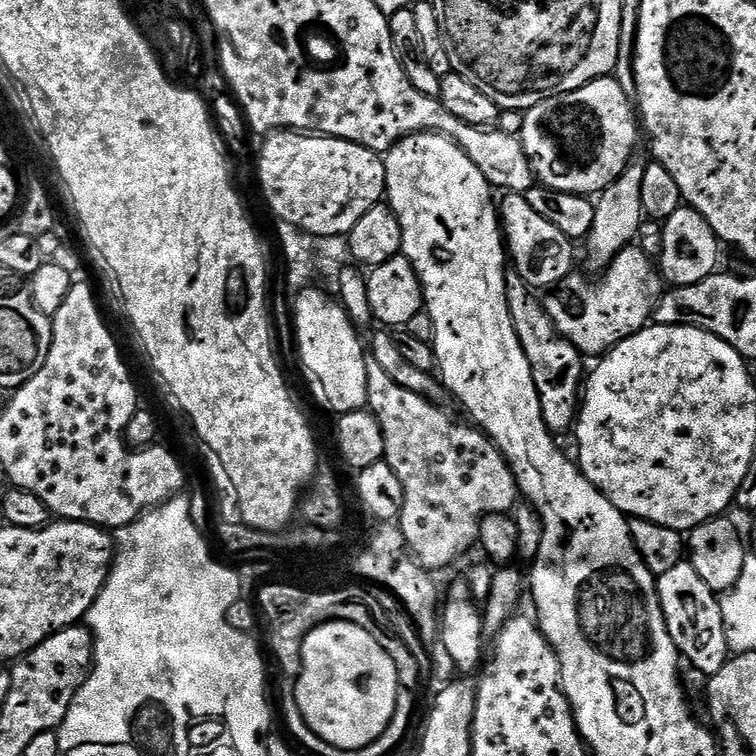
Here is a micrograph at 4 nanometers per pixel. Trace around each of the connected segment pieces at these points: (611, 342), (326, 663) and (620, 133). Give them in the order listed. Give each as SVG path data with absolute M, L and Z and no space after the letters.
M638 246L624 248L597 284L573 274L543 297L544 309L557 330L585 357L603 357L653 319L666 284L654 263Z
M332 620L329 624L319 624L317 628L312 629L312 631L304 637L302 654L300 655L300 677L295 680L294 688L296 688L294 689L296 705L302 714L302 718L306 722L306 726L310 726L310 730L314 734L318 734L318 738L322 738L330 746L340 749L341 753L354 754L359 748L370 746L388 729L396 713L396 699L400 693L401 686L400 679L396 673L396 667L390 658L390 654L386 654L386 650L382 650L382 646L371 634L366 630L362 630L362 626L354 626L348 620Z
M605 78L590 82L573 92L538 102L524 113L524 125L519 138L524 143L530 162L537 169L545 168L546 171L552 172L559 166L560 160L568 164L568 173L565 176L548 176L545 180L543 177L543 187L591 197L610 187L624 173L628 163L634 159L635 152L632 151L636 148L636 139L639 136L641 139L642 132L638 127L638 116L634 111L633 101L615 78Z

